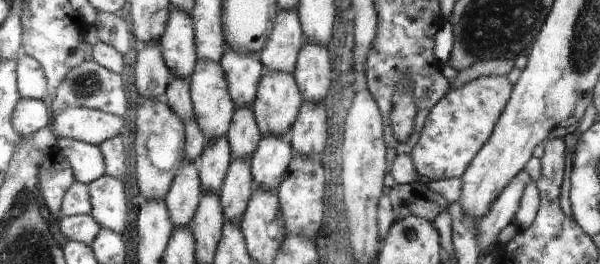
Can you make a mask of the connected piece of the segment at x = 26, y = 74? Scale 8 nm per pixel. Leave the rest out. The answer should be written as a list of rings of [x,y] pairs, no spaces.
[[[21,54],[17,61],[16,75],[21,98],[39,100],[47,98],[45,74],[36,58]]]

